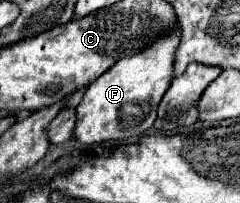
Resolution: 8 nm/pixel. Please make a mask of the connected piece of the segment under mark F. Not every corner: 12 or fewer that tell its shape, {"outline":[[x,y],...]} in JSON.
{"outline":[[180,30],[86,88],[74,140],[138,142],[170,86]]}

